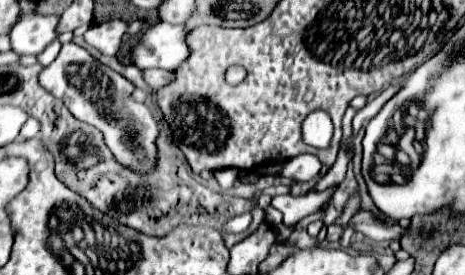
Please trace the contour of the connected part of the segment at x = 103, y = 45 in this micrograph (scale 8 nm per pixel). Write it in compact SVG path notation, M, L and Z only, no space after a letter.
M104 21L100 25L94 25L90 31L86 31L84 39L88 45L96 47L100 53L116 55L124 33L126 33L124 21Z

